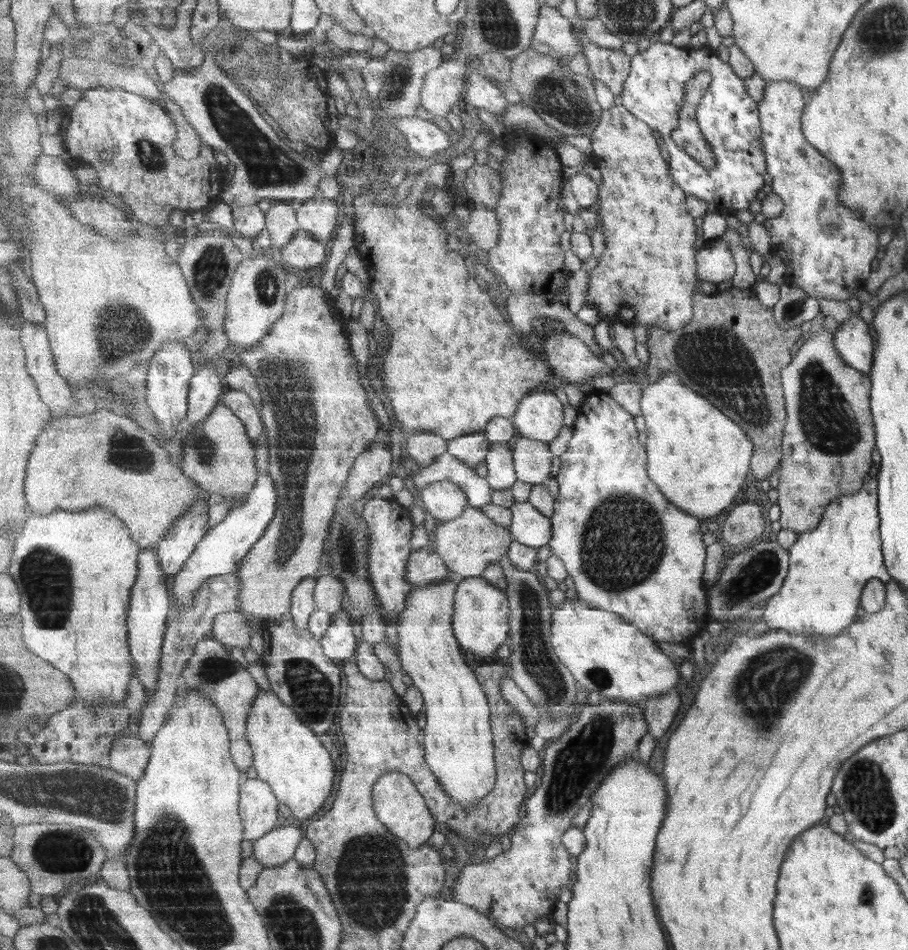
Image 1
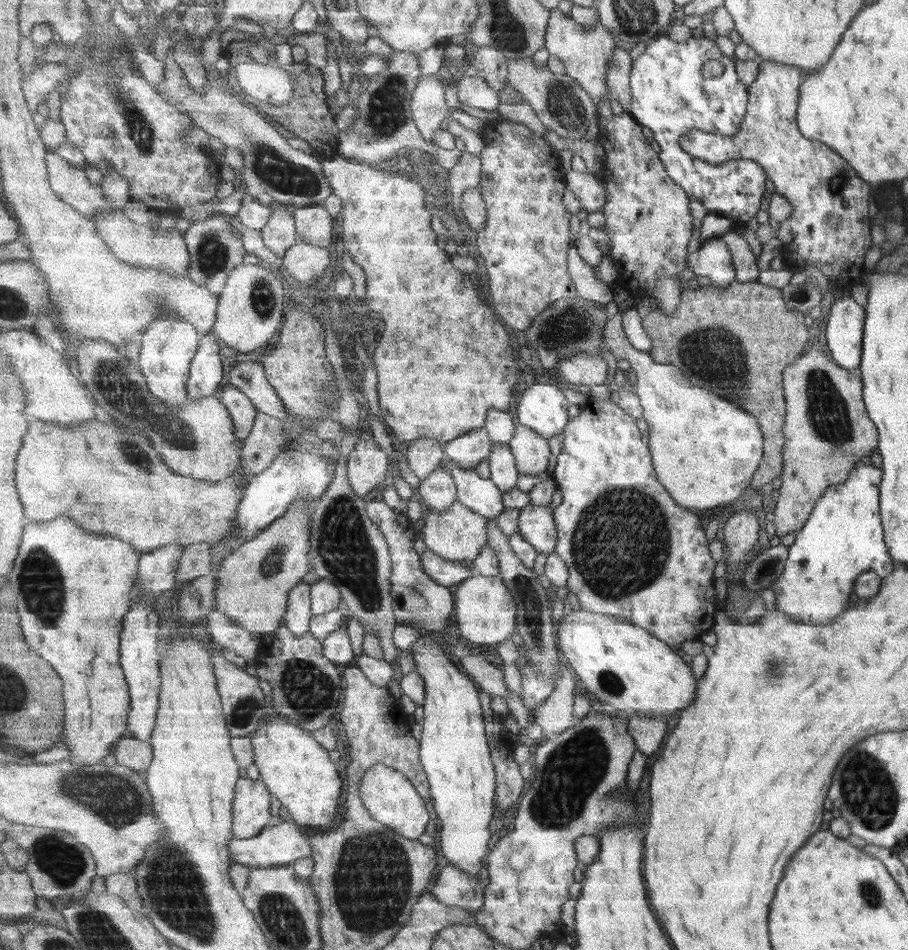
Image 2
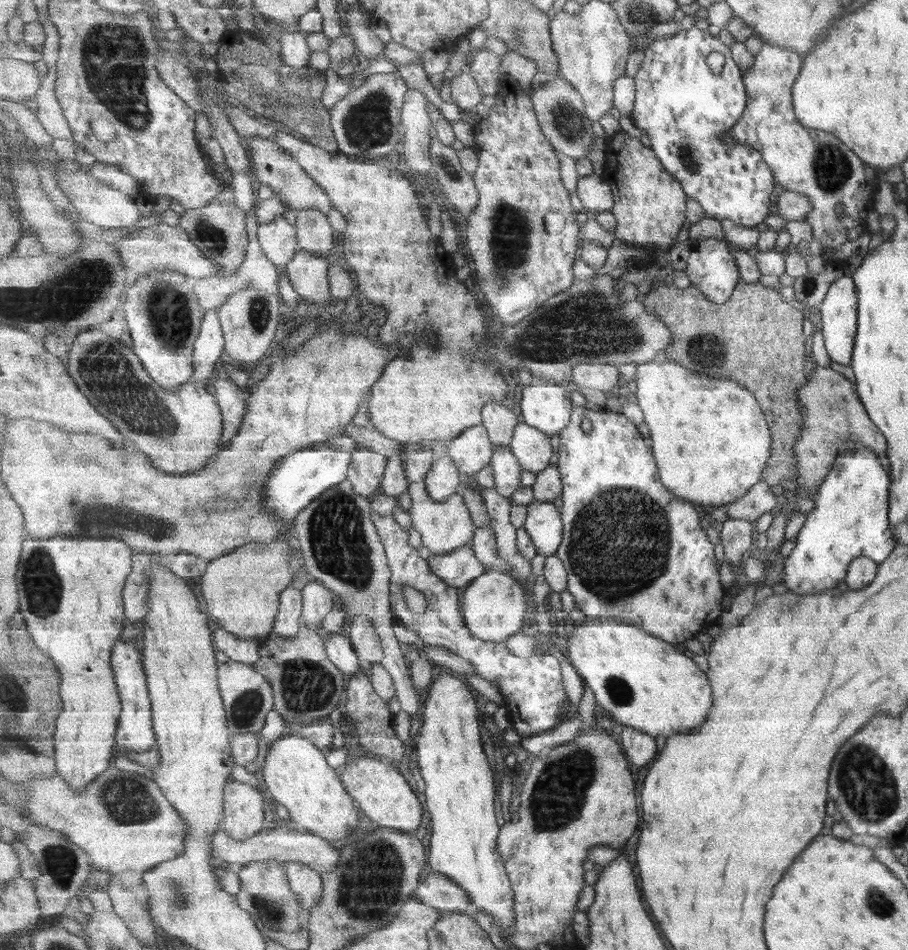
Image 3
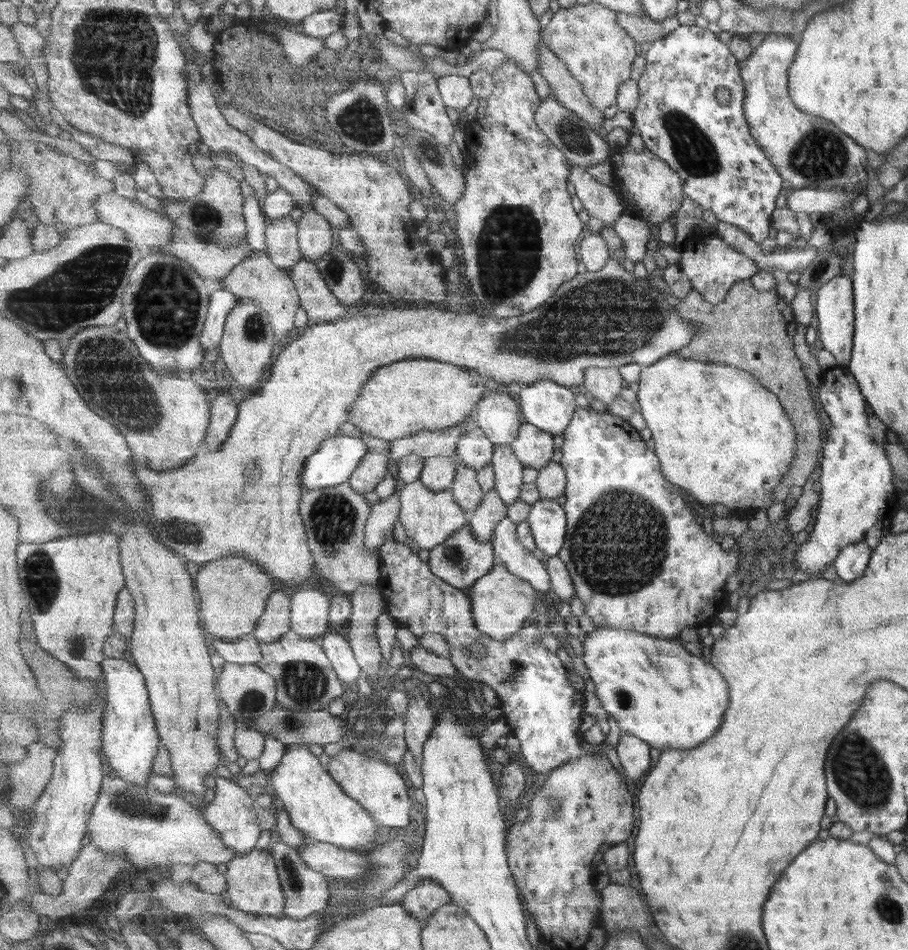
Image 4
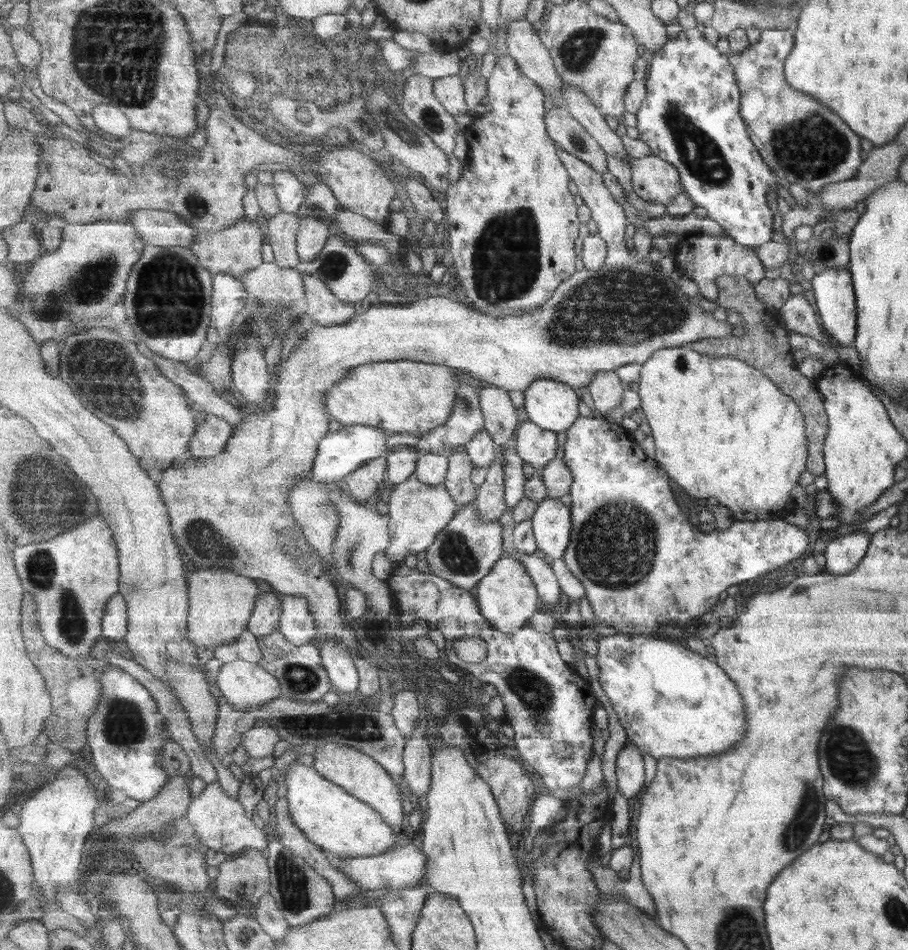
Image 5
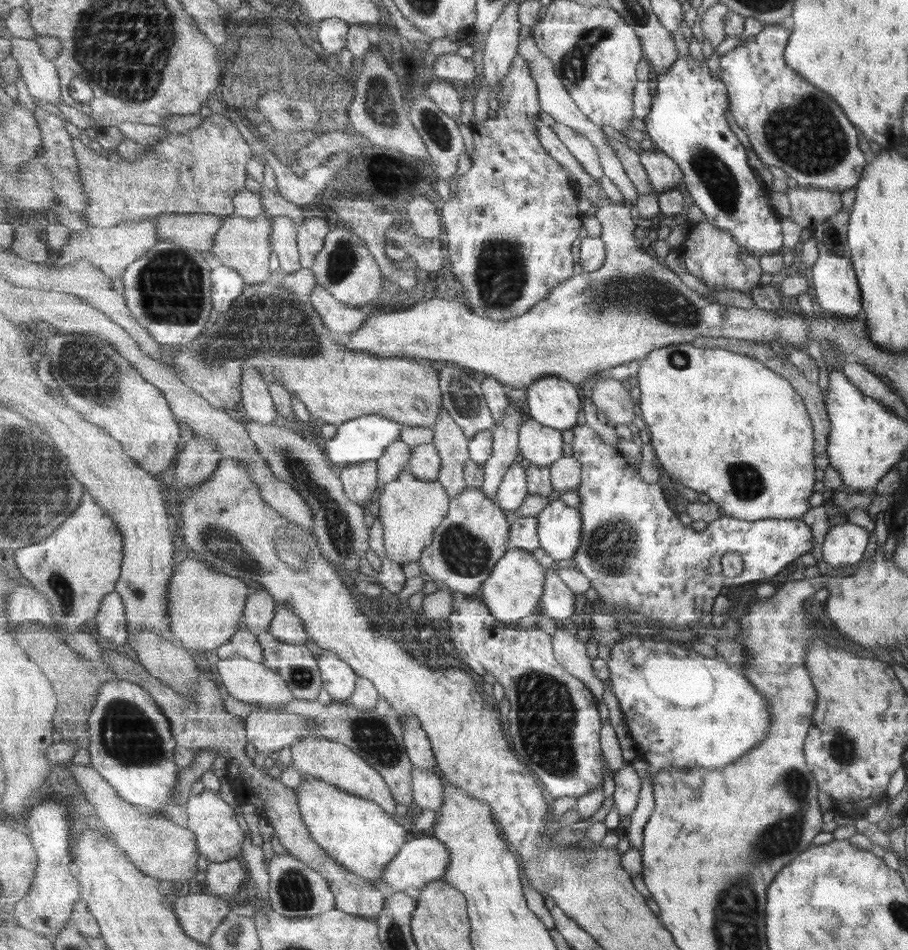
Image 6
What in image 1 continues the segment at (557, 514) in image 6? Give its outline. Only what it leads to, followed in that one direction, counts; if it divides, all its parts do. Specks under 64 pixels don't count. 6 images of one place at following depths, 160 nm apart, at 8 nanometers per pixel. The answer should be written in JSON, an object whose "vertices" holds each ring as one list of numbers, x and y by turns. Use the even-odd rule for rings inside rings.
{"vertices":[[518,502,510,510,513,524,510,532,513,540,535,549,552,542,552,520,530,502]]}

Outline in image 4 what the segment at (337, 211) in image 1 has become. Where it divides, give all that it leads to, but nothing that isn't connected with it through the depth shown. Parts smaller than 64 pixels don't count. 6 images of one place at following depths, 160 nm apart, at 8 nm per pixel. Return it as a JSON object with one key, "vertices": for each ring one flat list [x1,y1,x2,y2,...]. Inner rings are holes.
{"vertices":[[304,208,298,222,298,239,304,259,321,261,333,248,332,224,313,208]]}

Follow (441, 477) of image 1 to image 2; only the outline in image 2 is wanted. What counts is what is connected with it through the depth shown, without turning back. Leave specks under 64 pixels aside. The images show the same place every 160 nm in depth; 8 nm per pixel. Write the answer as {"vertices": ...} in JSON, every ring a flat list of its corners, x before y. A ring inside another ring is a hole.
{"vertices":[[454,462,447,466,457,484,458,501,477,514,488,519,495,519,505,512,503,492,490,479,481,478,474,469,463,470]]}

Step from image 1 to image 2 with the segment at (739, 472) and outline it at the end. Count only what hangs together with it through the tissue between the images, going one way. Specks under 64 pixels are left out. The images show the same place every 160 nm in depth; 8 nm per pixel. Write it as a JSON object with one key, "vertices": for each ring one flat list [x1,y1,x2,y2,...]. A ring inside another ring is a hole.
{"vertices":[[617,310,607,320,604,342,617,360,629,361,637,374,634,391,642,402,651,434,648,446,653,450,657,478,685,508,711,510,726,504,738,505,764,454,760,425,744,408,693,386,678,366,659,363,650,353,637,350,625,332,624,314]]}

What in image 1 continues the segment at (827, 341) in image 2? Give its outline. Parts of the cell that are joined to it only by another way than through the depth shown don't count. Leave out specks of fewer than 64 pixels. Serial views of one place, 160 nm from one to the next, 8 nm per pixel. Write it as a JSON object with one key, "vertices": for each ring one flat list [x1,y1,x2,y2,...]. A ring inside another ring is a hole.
{"vertices":[[857,314,843,321,833,335,833,346,841,360,851,368,868,374,872,365,874,342,868,325]]}

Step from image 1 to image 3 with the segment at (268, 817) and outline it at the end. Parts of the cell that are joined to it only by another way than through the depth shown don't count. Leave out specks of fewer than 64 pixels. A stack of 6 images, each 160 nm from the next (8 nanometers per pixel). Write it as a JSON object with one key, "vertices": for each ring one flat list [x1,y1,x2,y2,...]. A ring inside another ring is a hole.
{"vertices":[[231,779,225,787,225,816,222,827,235,840,247,840,266,828,265,801,252,784]]}

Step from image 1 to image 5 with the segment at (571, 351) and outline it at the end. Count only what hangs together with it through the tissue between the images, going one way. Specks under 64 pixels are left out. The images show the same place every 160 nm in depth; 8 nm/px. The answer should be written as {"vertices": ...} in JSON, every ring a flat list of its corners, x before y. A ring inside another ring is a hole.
{"vertices":[[601,370,586,387,594,398,596,409,603,416,622,405,627,389,625,382,613,370]]}

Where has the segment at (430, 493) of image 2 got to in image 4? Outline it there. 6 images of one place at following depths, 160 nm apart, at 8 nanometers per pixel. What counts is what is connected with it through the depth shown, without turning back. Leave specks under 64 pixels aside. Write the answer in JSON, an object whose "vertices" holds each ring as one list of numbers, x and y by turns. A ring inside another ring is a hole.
{"vertices":[[437,456,426,460,420,482,434,492,451,489,455,483,458,464,453,457]]}

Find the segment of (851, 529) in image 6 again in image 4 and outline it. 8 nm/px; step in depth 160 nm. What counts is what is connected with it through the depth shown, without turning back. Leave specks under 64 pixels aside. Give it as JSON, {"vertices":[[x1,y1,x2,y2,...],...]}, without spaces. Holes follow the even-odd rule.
{"vertices":[[856,542,841,548,832,565,840,581,851,582,861,577,869,557,870,548,862,542]]}

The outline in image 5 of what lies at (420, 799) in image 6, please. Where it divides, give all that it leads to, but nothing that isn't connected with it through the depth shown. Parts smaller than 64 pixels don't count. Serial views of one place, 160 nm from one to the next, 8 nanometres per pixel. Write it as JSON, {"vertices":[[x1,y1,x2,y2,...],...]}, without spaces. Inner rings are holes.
{"vertices":[[417,728,412,737,407,740,404,748,404,778,411,792,417,796,425,795,432,787,432,754,427,736,427,728]]}

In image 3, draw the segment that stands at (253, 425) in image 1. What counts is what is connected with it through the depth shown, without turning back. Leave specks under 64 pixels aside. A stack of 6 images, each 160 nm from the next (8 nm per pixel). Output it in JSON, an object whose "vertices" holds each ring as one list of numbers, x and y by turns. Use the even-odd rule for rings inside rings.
{"vertices":[[218,378,214,383,215,396,224,416,224,434,221,444,227,446,238,434,248,414,248,393,243,391,235,382]]}

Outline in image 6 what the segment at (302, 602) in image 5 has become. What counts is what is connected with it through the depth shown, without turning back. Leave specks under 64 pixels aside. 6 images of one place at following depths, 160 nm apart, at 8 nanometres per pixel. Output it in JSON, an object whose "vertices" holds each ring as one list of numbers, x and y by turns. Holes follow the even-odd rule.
{"vertices":[[287,603,276,605,276,615,270,631,287,644,304,644,310,639,303,619]]}

